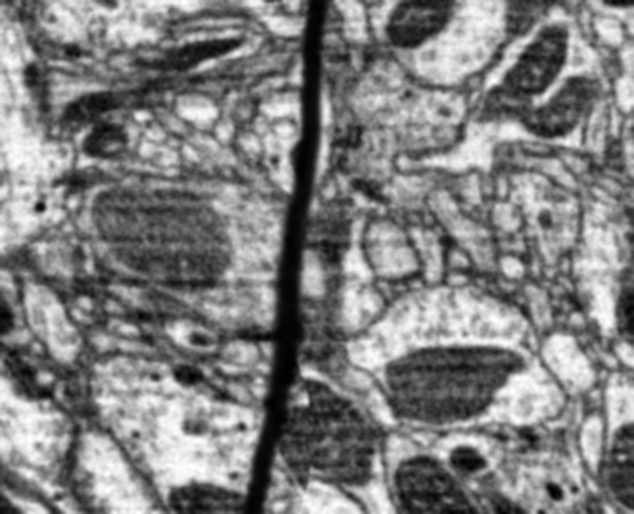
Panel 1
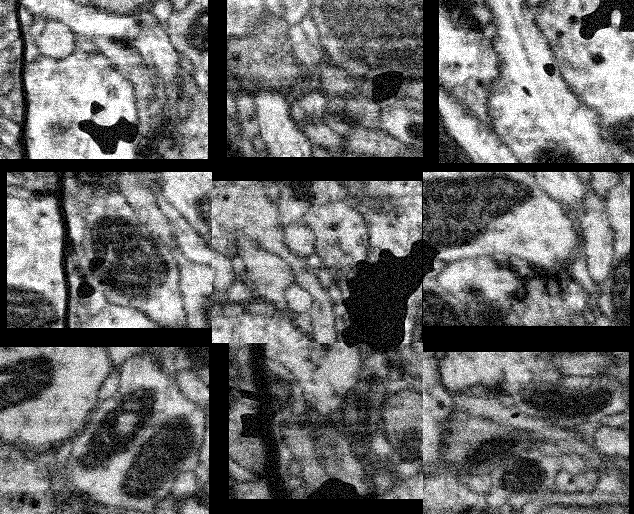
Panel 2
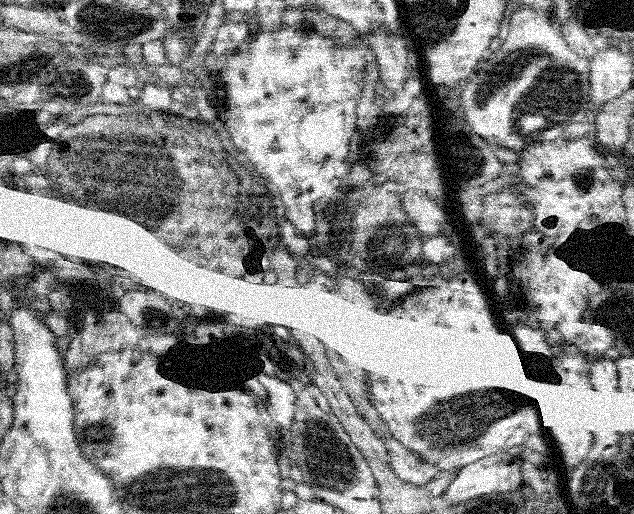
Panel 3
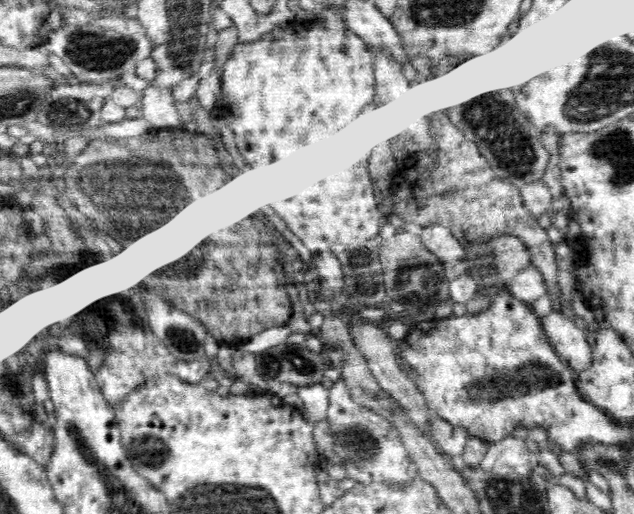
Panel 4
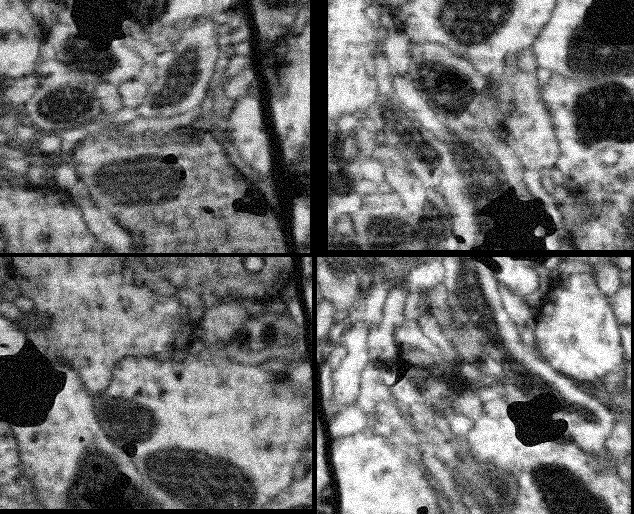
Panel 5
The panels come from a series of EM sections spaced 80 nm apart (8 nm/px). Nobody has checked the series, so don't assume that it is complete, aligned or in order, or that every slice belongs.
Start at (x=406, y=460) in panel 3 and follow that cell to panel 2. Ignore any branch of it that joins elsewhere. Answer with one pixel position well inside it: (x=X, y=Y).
(x=190, y=244)

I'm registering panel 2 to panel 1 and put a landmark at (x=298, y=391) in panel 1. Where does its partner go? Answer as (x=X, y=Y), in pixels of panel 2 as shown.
(x=109, y=197)

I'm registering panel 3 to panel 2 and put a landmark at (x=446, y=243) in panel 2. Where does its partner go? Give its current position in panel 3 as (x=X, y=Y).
(x=453, y=453)

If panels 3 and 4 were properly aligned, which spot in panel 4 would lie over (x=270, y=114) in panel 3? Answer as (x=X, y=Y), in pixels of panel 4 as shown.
(x=272, y=120)

